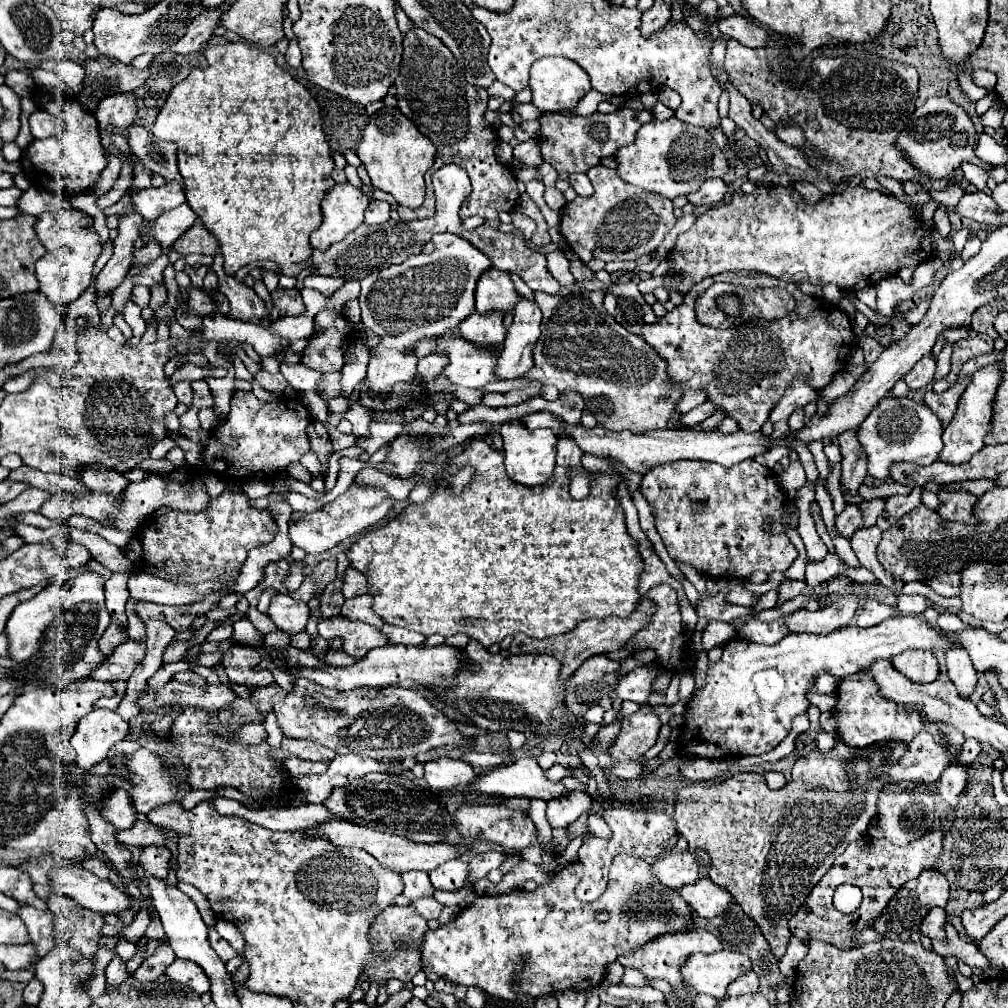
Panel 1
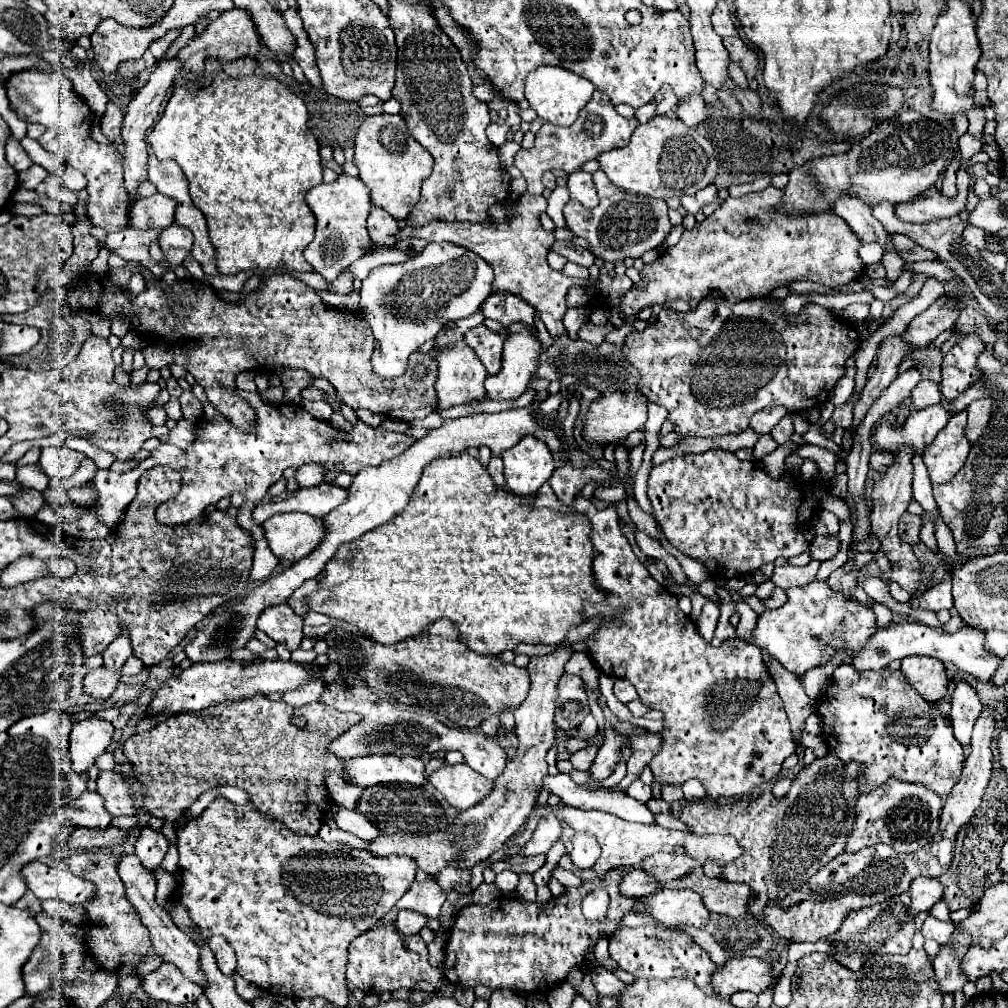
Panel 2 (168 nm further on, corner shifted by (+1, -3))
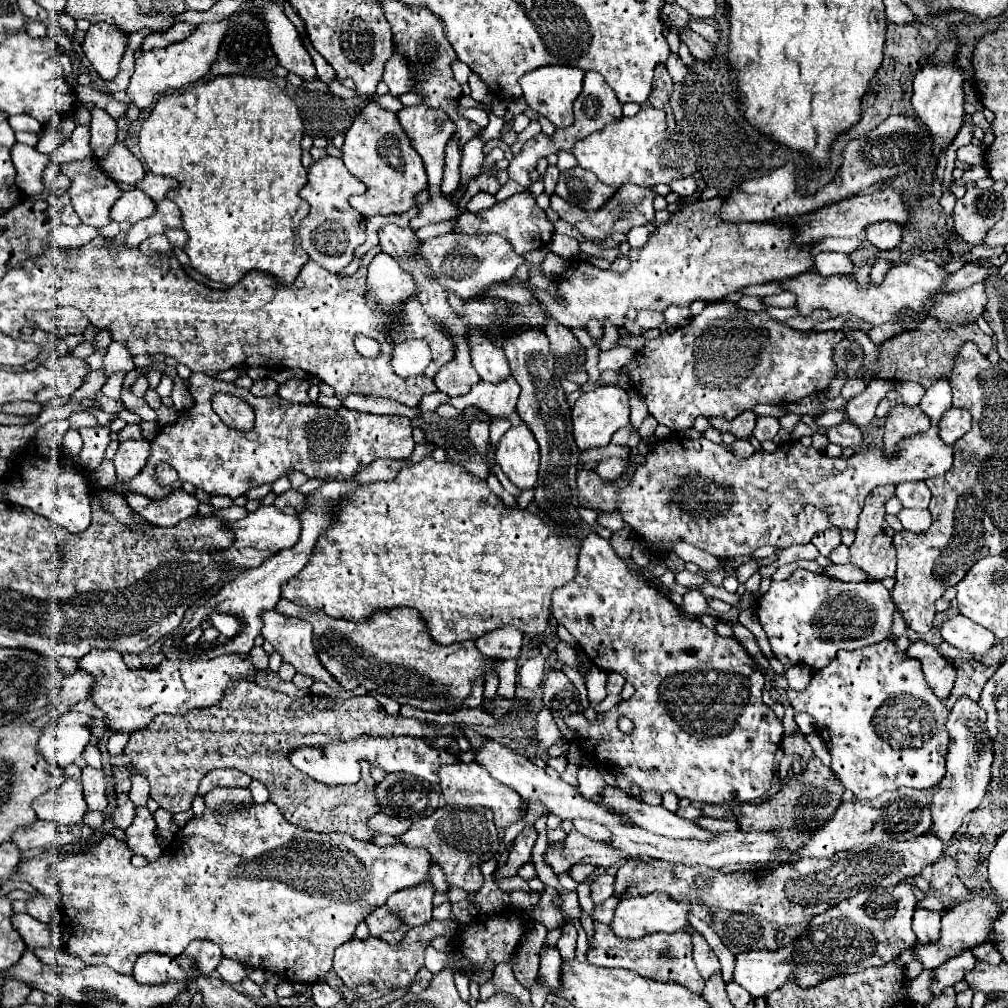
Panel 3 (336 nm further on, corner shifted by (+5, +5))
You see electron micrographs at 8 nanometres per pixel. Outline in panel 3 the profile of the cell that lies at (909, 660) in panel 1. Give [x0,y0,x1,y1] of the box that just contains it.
[906,641,956,699]

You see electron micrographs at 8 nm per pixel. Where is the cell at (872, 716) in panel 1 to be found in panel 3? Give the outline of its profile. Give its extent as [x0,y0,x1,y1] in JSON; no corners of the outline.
[788,639,950,799]

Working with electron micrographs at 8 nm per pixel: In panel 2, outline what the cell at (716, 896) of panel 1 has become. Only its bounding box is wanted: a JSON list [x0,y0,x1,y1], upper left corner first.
[636,889,708,933]

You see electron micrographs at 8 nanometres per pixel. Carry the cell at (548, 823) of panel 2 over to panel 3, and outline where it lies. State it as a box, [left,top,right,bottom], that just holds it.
[496,827,538,877]

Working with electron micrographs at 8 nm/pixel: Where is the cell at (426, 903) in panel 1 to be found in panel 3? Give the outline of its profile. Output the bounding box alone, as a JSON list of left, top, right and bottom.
[364,907,402,937]

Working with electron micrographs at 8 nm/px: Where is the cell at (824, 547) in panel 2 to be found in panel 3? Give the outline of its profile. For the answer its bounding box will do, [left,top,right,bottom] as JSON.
[758,543,820,577]

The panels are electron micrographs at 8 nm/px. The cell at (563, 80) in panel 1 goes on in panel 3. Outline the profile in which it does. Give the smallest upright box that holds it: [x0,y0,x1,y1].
[520,65,584,127]

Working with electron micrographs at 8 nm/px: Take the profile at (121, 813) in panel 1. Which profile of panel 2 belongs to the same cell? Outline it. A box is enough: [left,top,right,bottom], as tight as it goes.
[64,791,112,829]

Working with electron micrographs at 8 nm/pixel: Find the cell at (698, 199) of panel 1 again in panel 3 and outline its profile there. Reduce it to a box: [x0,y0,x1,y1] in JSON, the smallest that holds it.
[668,177,696,197]

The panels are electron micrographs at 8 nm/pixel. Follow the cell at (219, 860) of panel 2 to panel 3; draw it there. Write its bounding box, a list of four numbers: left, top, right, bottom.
[50,801,430,985]

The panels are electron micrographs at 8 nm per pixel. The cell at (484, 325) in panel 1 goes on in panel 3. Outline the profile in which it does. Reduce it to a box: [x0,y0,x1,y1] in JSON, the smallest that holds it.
[468,329,510,383]

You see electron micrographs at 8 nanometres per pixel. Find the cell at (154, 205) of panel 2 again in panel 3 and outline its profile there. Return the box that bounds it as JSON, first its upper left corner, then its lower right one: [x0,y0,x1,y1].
[112,187,156,223]

